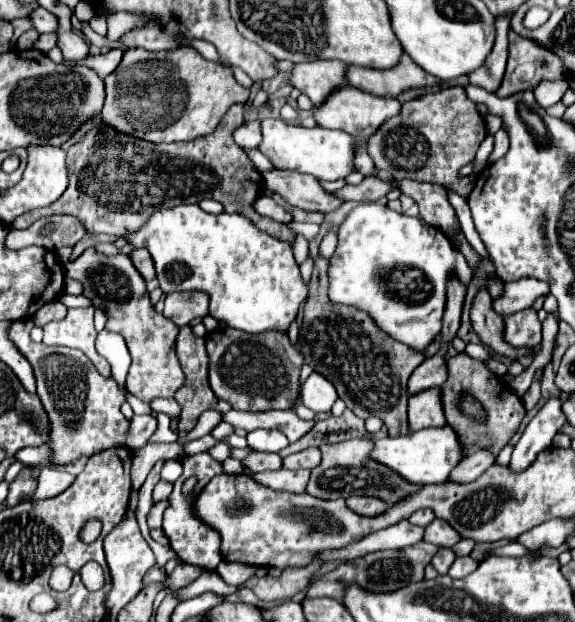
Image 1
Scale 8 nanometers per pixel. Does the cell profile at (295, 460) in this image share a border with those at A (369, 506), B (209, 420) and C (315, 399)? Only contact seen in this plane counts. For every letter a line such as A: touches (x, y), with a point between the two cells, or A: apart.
A: apart
B: apart
C: apart

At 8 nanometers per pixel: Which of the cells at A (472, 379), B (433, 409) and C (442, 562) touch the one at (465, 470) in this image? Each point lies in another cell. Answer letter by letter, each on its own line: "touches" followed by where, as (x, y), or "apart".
A: touches (482, 449)
B: apart
C: apart

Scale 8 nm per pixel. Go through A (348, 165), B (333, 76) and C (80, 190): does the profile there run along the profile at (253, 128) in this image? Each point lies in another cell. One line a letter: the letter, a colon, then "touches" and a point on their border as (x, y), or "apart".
A: touches (261, 134)
B: apart
C: touches (234, 139)

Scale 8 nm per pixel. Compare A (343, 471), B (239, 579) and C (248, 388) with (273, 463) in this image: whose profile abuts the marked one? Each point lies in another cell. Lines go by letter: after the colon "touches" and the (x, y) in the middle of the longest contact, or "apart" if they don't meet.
A: apart
B: apart
C: apart

